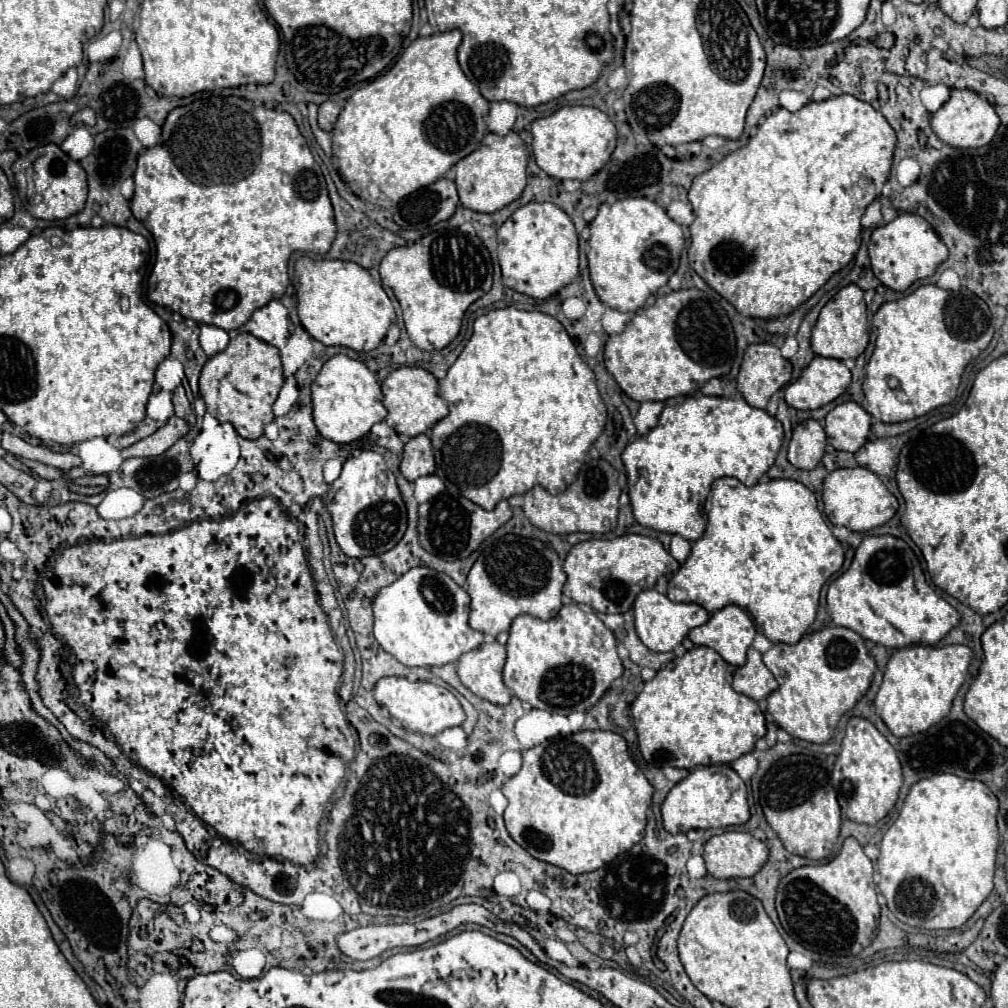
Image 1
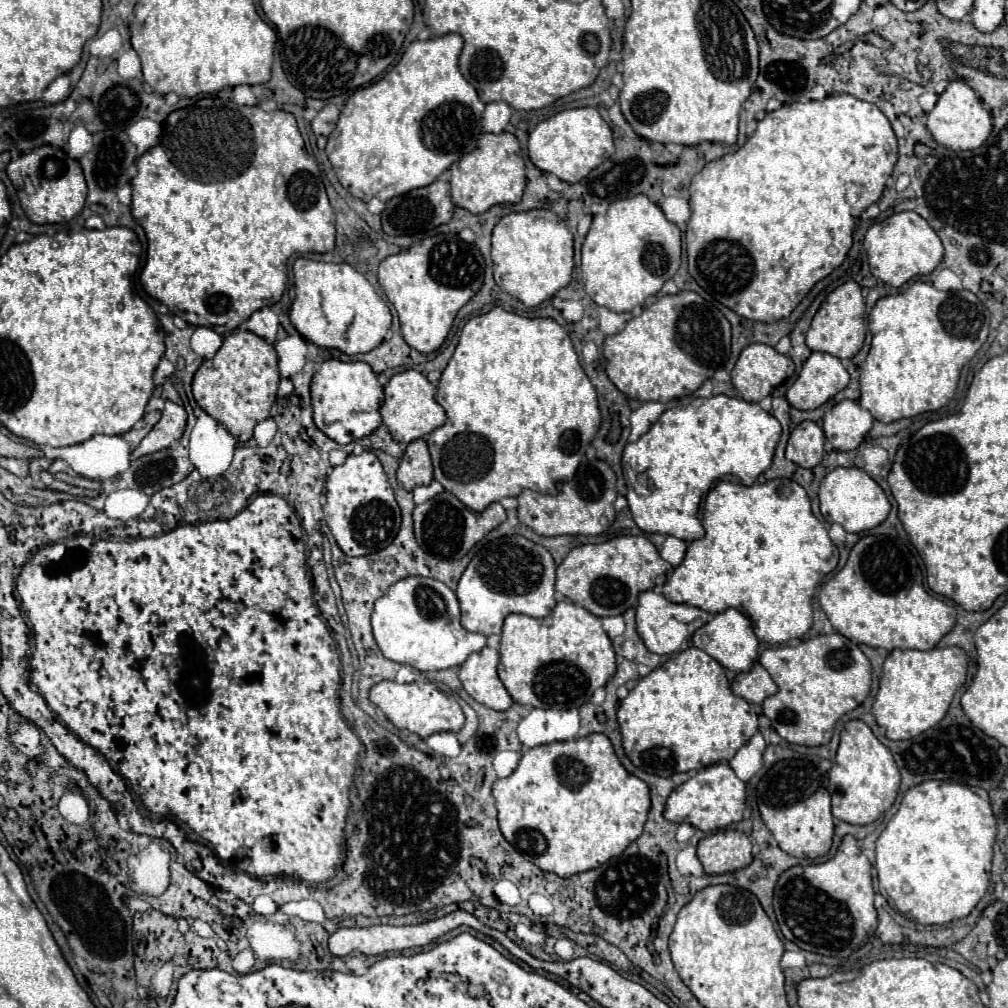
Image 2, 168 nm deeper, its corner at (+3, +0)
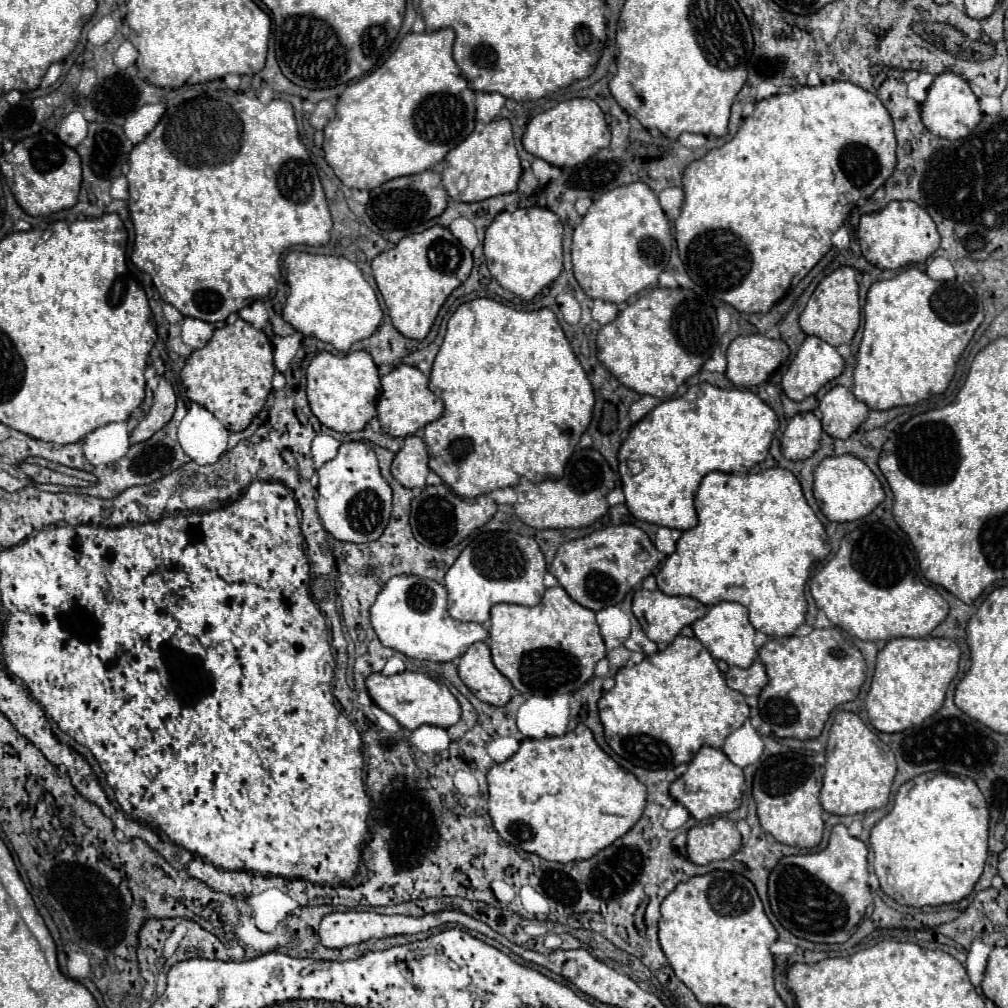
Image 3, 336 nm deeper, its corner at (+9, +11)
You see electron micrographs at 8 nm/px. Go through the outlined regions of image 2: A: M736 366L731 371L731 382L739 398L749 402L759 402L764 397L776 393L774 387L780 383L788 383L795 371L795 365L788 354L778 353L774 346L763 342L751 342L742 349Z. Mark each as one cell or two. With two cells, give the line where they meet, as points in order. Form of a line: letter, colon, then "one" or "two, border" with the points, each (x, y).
A: one

